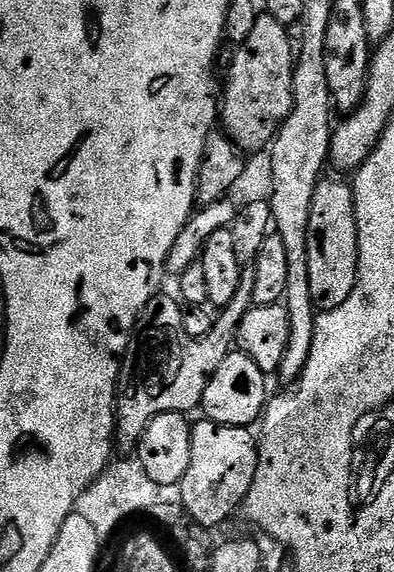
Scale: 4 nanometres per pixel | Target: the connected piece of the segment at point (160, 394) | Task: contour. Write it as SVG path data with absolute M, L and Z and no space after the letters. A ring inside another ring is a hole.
M245 267L241 270L241 286L235 295L235 299L229 305L224 306L225 313L220 318L214 320L205 337L192 337L185 327L186 318L181 315L181 309L169 297L154 296L145 308L144 314L135 330L135 336L130 344L129 352L125 354L121 363L121 379L117 382L117 432L116 440L125 451L136 450L141 442L143 431L147 431L147 423L155 419L155 415L160 413L183 413L192 414L192 409L196 410L203 399L203 391L207 391L207 383L211 375L219 368L219 363L227 359L227 355L234 352L237 339L237 328L247 315L247 311L254 304L253 292L258 292L257 271L253 267Z

